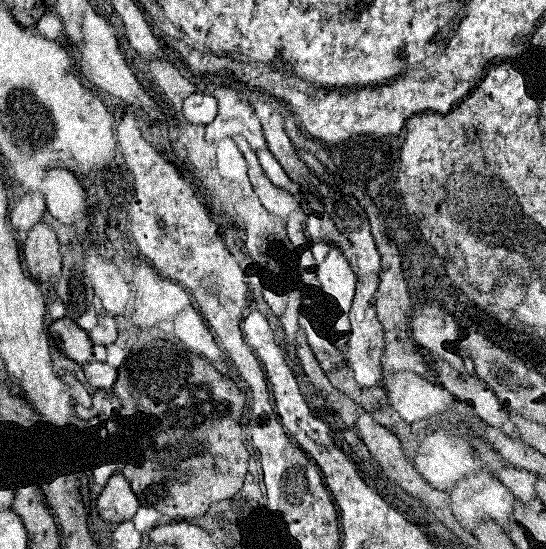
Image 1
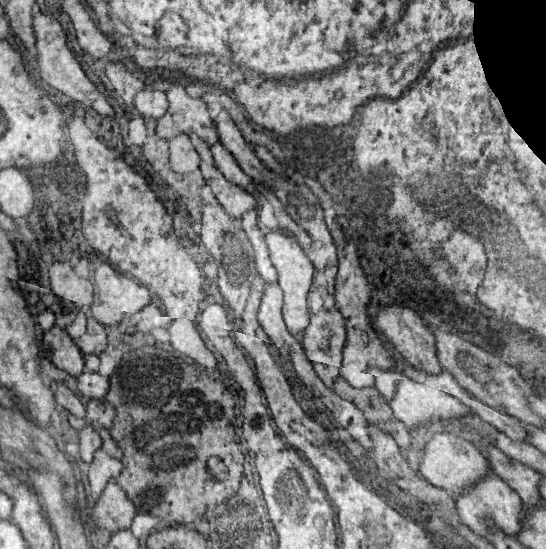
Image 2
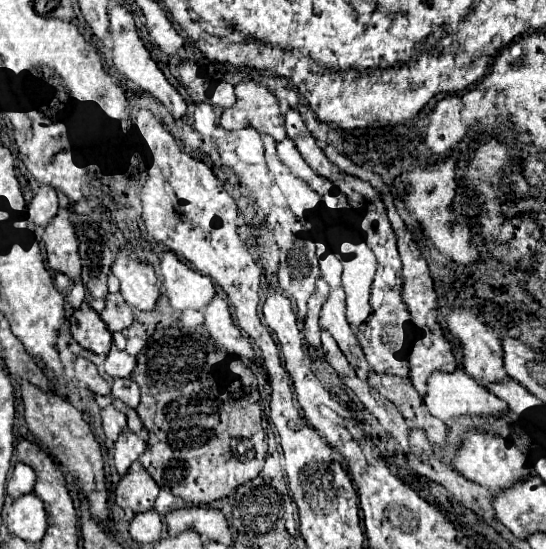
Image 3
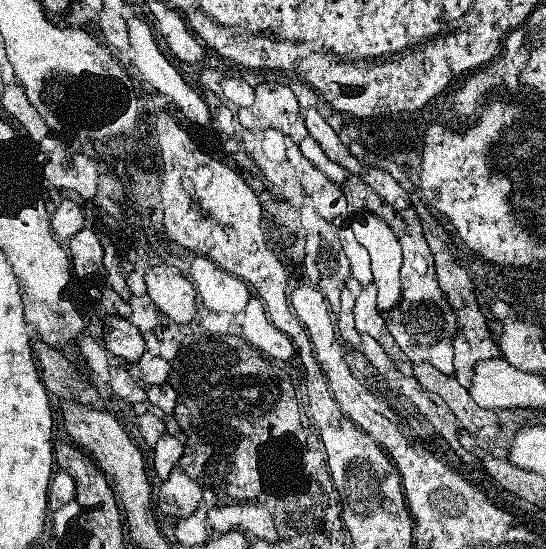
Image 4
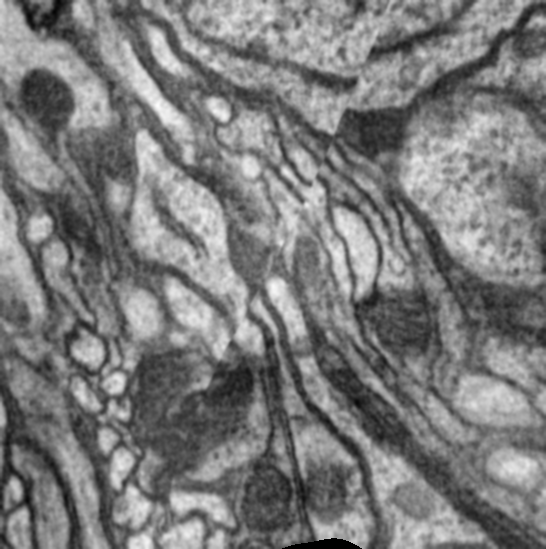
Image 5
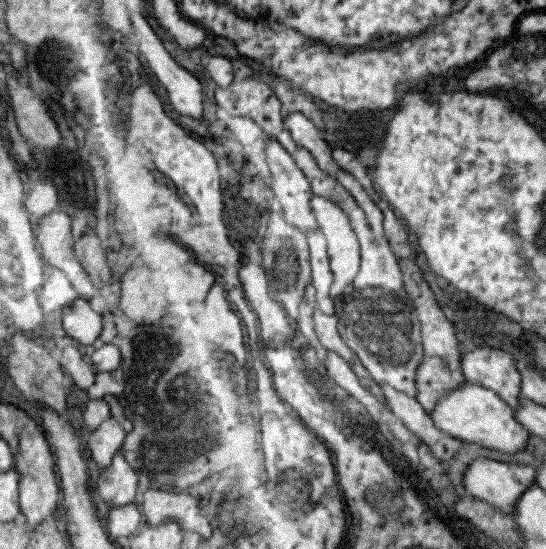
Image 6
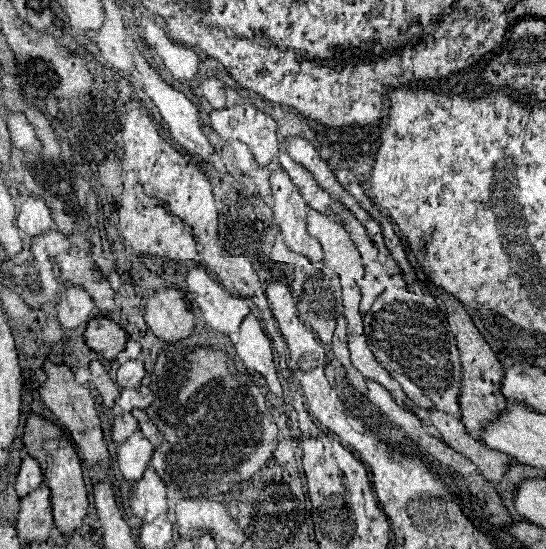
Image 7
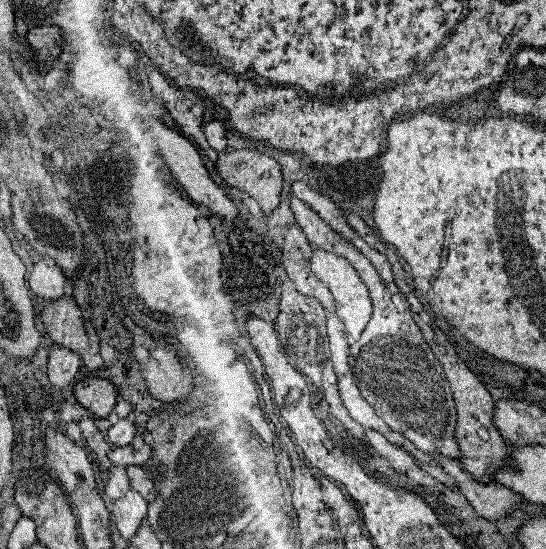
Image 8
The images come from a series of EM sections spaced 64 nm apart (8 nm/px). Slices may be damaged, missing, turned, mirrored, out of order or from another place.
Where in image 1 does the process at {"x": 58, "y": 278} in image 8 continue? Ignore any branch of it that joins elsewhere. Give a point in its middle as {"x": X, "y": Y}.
{"x": 30, "y": 210}

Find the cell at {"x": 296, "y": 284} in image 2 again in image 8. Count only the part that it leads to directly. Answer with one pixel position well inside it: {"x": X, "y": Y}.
{"x": 351, "y": 298}

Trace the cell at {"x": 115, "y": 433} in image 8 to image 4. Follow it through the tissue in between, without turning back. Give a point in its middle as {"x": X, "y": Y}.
{"x": 156, "y": 372}

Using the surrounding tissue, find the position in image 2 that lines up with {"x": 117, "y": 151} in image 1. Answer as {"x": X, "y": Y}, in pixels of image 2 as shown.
{"x": 69, "y": 149}

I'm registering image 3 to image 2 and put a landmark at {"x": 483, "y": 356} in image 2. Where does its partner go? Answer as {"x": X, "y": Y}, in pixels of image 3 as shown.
{"x": 542, "y": 355}

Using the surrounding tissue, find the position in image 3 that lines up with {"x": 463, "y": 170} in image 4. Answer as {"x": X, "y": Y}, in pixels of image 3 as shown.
{"x": 441, "y": 186}

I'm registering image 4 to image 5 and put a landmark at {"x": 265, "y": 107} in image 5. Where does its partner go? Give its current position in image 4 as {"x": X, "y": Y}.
{"x": 286, "y": 87}

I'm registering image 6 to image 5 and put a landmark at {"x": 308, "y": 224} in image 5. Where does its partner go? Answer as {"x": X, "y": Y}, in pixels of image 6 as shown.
{"x": 290, "y": 219}

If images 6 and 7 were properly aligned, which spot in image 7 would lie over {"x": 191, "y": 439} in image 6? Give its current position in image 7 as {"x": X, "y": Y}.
{"x": 220, "y": 449}

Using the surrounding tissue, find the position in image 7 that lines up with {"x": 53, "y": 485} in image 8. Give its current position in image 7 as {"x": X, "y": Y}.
{"x": 60, "y": 426}

